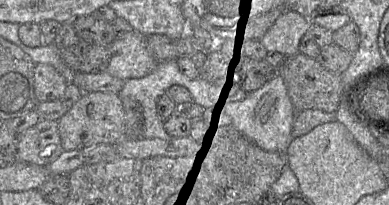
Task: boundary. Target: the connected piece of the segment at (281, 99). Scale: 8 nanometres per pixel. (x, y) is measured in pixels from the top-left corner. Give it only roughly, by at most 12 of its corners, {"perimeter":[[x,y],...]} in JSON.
{"perimeter":[[275,76],[233,110],[234,128],[284,153],[297,111]]}

